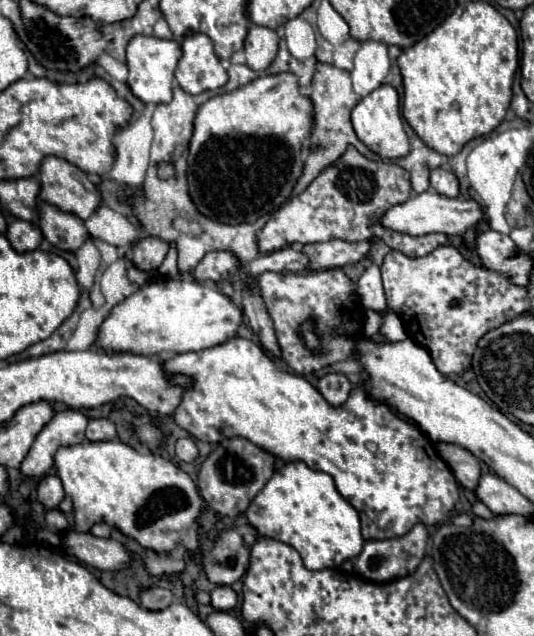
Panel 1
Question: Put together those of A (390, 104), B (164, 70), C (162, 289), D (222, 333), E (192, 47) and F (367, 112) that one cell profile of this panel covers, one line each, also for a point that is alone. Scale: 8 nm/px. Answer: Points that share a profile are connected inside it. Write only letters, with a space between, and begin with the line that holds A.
A F
B
C D
E

